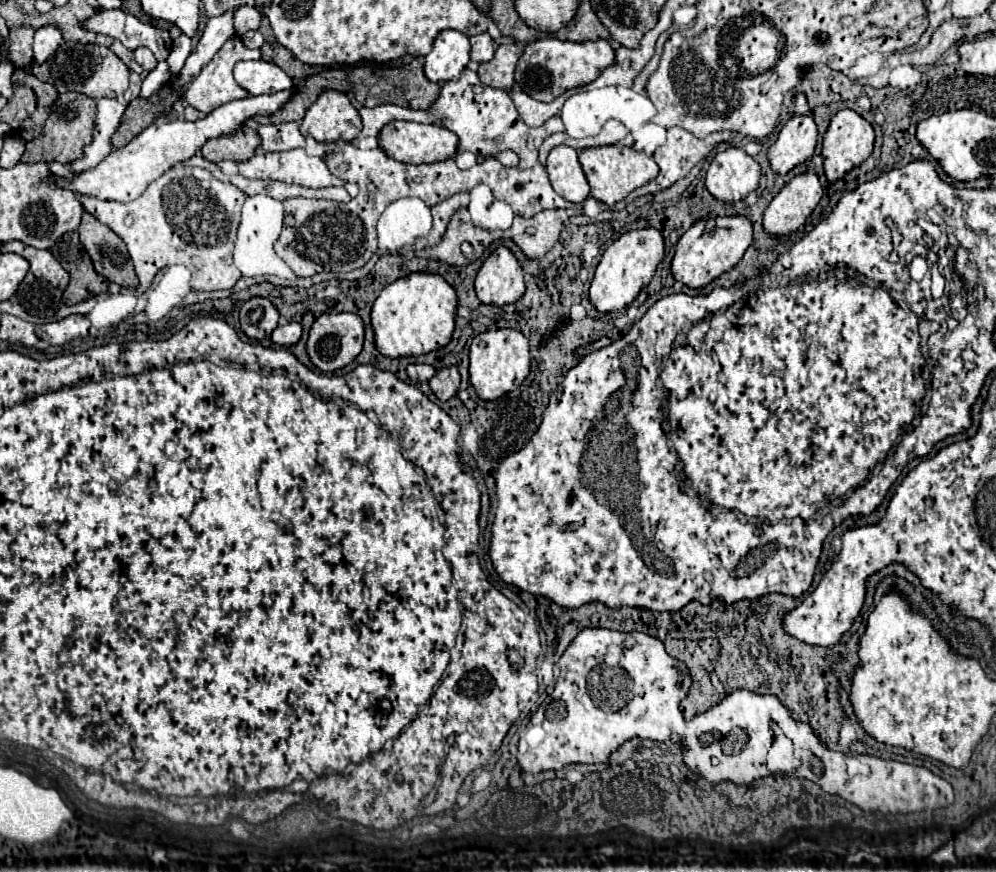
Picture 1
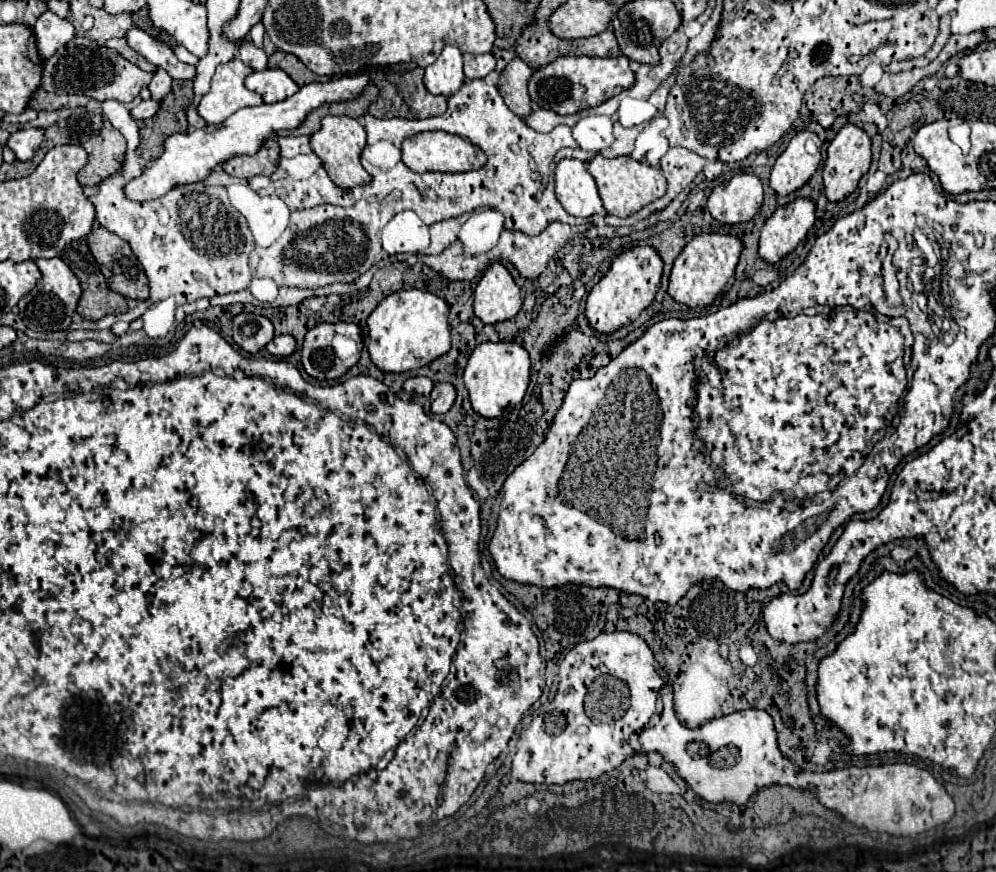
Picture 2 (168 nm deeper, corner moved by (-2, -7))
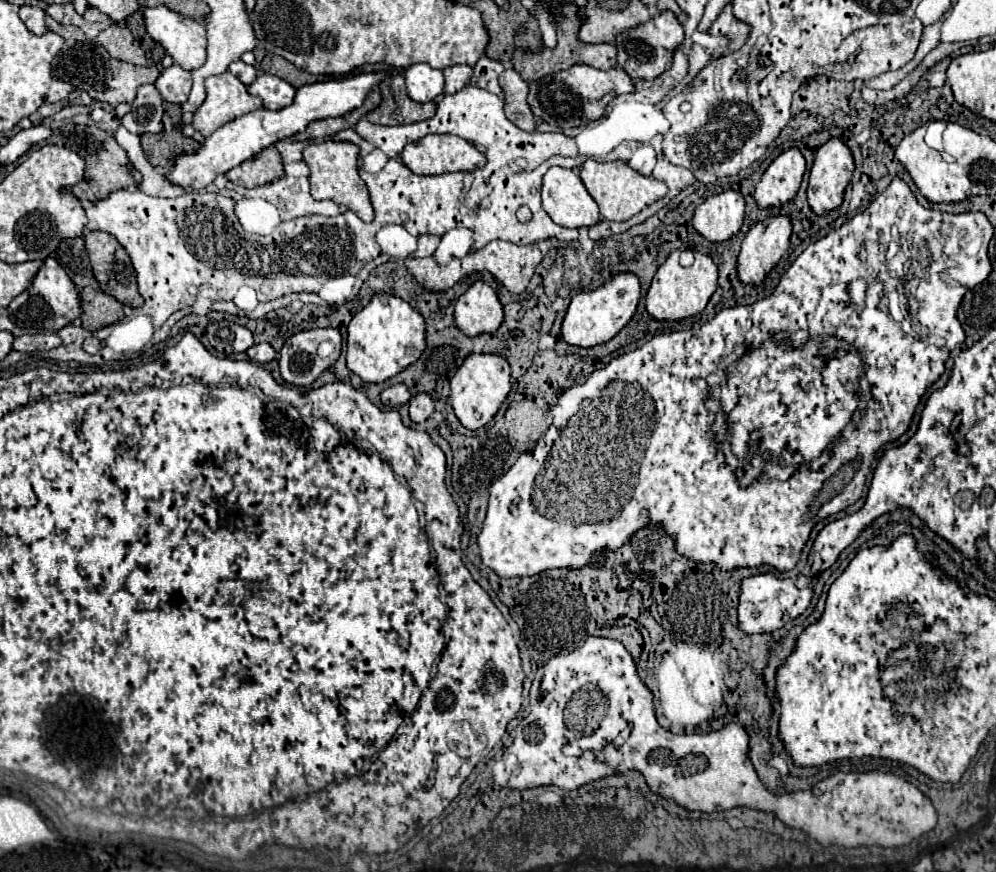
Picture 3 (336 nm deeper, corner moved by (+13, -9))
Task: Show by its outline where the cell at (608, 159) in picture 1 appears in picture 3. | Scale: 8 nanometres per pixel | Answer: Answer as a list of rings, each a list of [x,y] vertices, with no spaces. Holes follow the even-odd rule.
[[[587,159],[579,171],[583,185],[587,187],[589,195],[597,201],[601,217],[609,221],[627,221],[629,217],[637,215],[651,203],[659,201],[661,197],[667,195],[665,183],[645,177],[637,171],[633,171],[625,161],[611,161],[611,163],[599,163],[595,159]]]

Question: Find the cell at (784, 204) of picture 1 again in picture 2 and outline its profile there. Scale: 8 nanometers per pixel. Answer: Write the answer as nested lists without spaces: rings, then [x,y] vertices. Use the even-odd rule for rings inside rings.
[[[798,197],[784,207],[778,207],[764,223],[760,233],[760,257],[776,263],[796,249],[806,237],[816,219],[816,203],[808,197]]]

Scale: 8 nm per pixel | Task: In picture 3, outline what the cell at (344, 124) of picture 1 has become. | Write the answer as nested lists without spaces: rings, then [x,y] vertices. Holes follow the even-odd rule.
[[[323,141],[323,143],[313,143],[303,151],[303,161],[311,169],[309,181],[311,181],[311,195],[315,199],[331,199],[337,205],[345,205],[353,213],[357,213],[363,221],[373,221],[373,207],[369,199],[367,185],[359,177],[359,167],[357,167],[357,157],[359,157],[359,147],[353,143],[341,143],[341,141]]]

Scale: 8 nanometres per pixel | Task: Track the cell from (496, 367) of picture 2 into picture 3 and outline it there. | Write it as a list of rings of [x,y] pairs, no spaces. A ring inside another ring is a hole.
[[[485,353],[469,355],[469,359],[465,359],[465,363],[451,379],[451,405],[463,427],[479,429],[493,419],[493,415],[507,399],[509,389],[511,389],[511,373],[507,359],[499,355],[485,355]]]

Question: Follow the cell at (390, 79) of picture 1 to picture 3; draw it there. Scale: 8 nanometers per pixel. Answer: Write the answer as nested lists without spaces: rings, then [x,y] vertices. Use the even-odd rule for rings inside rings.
[[[391,75],[381,83],[381,105],[365,119],[377,125],[403,125],[431,119],[435,115],[435,103],[417,103],[405,91],[403,75]]]

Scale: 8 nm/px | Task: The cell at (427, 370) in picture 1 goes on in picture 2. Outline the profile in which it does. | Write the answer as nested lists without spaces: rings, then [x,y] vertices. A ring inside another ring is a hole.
[[[410,377],[404,381],[404,389],[408,393],[418,393],[418,395],[430,395],[434,383],[428,377]]]

